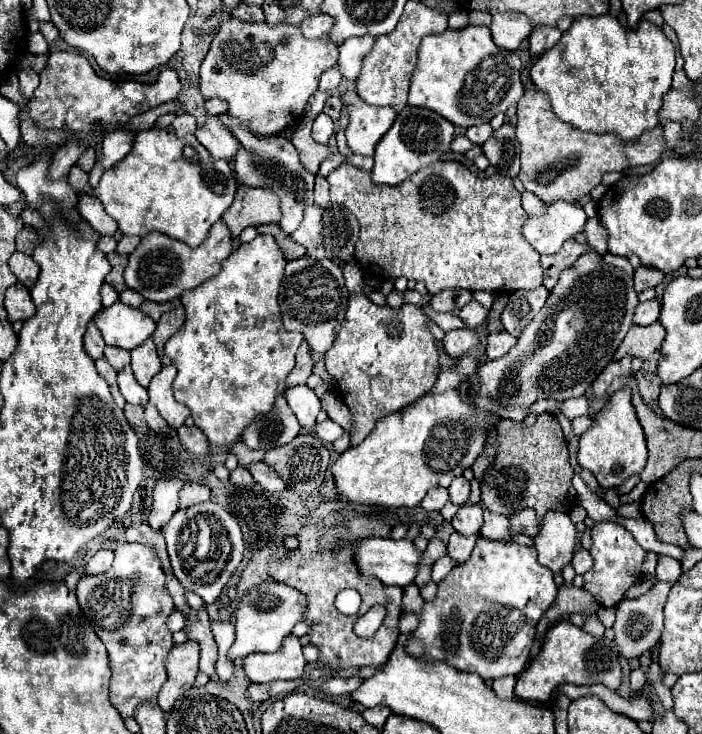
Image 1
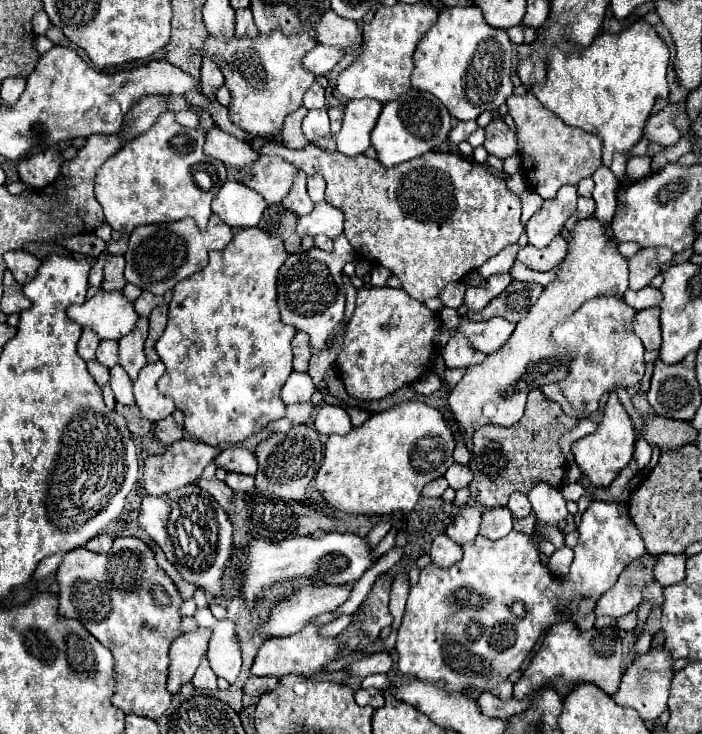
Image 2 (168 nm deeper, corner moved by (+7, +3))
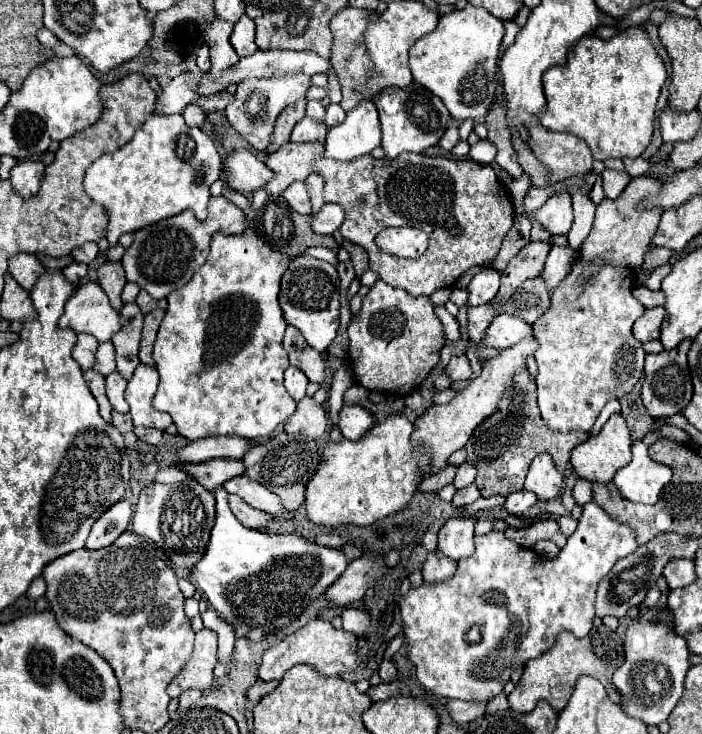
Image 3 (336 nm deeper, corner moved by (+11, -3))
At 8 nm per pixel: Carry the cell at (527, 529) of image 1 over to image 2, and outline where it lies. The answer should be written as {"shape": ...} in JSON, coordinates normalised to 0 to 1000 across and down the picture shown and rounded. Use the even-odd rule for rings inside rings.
{"shape":[[[729,672],[726,683],[724,683],[724,693],[729,696],[732,704],[749,704],[758,696],[755,683],[752,683],[752,677],[746,672]]]}

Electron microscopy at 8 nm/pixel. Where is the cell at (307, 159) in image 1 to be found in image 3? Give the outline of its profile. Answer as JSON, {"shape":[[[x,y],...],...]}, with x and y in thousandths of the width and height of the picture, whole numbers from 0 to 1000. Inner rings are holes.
{"shape":[[[427,135],[425,140],[407,146],[407,149],[396,157],[396,162],[393,162],[393,173],[390,173],[390,184],[387,184],[387,192],[385,192],[382,203],[379,203],[382,208],[396,206],[405,195],[413,192],[413,181],[416,181],[419,170],[436,157],[433,149],[436,149],[436,135]]]}

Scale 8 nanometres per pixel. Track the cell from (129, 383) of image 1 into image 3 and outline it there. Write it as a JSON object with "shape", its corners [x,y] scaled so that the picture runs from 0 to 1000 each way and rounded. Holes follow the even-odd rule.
{"shape":[[[157,508],[151,514],[151,538],[157,544],[157,552],[168,560],[168,563],[182,563],[182,549],[177,544],[177,533],[179,533],[179,516],[171,508]]]}

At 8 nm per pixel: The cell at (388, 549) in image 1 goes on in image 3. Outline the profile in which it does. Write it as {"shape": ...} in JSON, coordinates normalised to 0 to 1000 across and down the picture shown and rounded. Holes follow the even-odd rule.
{"shape":[[[311,663],[305,669],[308,713],[302,721],[302,734],[296,740],[296,751],[291,753],[291,762],[285,762],[285,767],[271,778],[271,783],[285,800],[285,805],[293,811],[302,830],[319,846],[336,854],[336,868],[370,873],[376,865],[407,854],[419,841],[425,841],[436,827],[436,813],[442,819],[453,816],[490,781],[496,762],[484,748],[459,745],[427,729],[382,729],[365,721],[345,718],[342,710],[330,702],[322,674],[325,672],[319,663]]]}

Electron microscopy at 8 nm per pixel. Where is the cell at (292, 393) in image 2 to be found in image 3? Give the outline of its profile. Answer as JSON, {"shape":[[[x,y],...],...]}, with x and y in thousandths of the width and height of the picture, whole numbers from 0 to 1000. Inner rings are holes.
{"shape":[[[410,500],[407,508],[405,508],[405,525],[407,525],[407,533],[410,538],[425,549],[436,541],[436,527],[439,527],[439,514],[427,505],[427,503],[419,503],[419,500]]]}

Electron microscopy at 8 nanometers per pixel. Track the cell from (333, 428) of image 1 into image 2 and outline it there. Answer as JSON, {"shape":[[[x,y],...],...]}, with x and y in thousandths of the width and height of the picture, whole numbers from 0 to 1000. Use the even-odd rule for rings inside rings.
{"shape":[[[467,549],[453,557],[447,579],[450,579],[450,587],[459,593],[473,593],[473,590],[493,593],[501,584],[501,574],[493,557],[481,552],[467,552]]]}

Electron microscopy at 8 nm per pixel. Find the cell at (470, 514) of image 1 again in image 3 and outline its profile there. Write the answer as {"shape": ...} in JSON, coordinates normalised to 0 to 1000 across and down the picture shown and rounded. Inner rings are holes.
{"shape":[[[661,704],[638,707],[624,726],[624,748],[652,764],[675,753],[675,710]]]}

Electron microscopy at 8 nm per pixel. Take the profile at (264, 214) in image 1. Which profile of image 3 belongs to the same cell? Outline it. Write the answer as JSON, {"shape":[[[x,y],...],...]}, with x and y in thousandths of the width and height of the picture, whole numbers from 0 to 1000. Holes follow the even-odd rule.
{"shape":[[[407,195],[407,200],[399,200],[393,208],[382,211],[379,225],[387,230],[390,241],[373,257],[387,268],[399,268],[416,249],[436,247],[444,236],[444,217],[459,206],[462,200],[453,195]]]}

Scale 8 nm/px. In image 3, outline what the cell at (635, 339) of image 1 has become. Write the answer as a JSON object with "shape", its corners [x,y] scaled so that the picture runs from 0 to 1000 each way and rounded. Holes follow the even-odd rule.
{"shape":[[[946,418],[920,421],[917,429],[903,440],[903,459],[912,467],[932,465],[940,459],[940,443],[946,437]]]}

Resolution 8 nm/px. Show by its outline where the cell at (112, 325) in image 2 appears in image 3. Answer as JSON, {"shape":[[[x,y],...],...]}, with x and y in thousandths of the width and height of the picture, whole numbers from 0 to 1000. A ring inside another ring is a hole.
{"shape":[[[137,386],[111,391],[108,402],[97,407],[83,443],[100,446],[105,454],[134,456],[142,467],[160,462],[160,456],[174,448],[171,426],[160,421],[148,394]]]}

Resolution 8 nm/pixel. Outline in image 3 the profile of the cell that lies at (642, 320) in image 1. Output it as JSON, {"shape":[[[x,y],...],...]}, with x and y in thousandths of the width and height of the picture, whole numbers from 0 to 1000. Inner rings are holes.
{"shape":[[[906,391],[906,394],[900,396],[900,402],[903,402],[903,407],[912,410],[920,421],[932,421],[932,418],[946,416],[946,399],[943,399],[943,396],[926,396],[926,394],[920,394],[920,391]]]}

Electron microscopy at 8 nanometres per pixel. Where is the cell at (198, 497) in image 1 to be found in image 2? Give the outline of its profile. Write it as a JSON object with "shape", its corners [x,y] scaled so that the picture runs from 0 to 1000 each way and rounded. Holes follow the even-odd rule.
{"shape":[[[285,653],[282,661],[293,669],[299,669],[305,674],[305,680],[313,685],[313,691],[319,691],[322,696],[330,696],[330,677],[333,677],[333,669],[319,658],[319,655],[311,655],[311,653],[299,653],[299,655],[291,655]]]}

